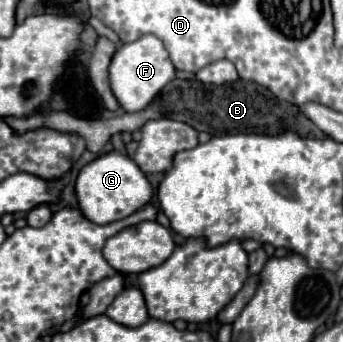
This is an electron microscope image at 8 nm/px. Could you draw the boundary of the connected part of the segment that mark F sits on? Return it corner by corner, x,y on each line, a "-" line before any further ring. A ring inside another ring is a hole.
142,35
132,43
120,45
112,57
108,71
114,97
124,111
142,111
160,93
160,89
174,79
176,73
172,61
168,59
164,43
160,43
160,39
156,39
154,35

